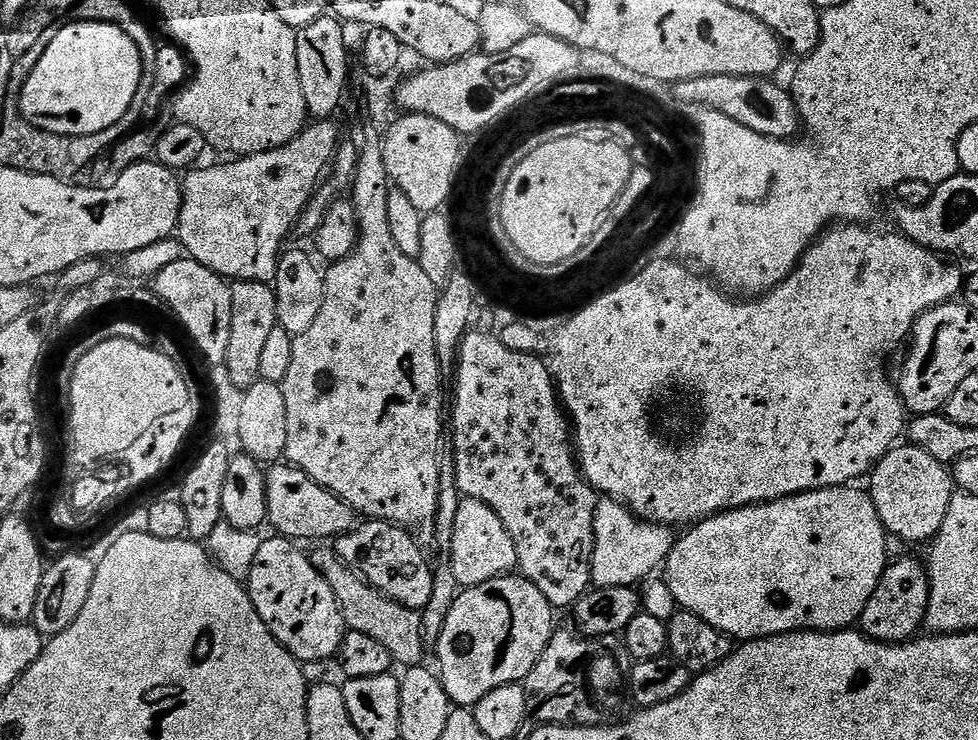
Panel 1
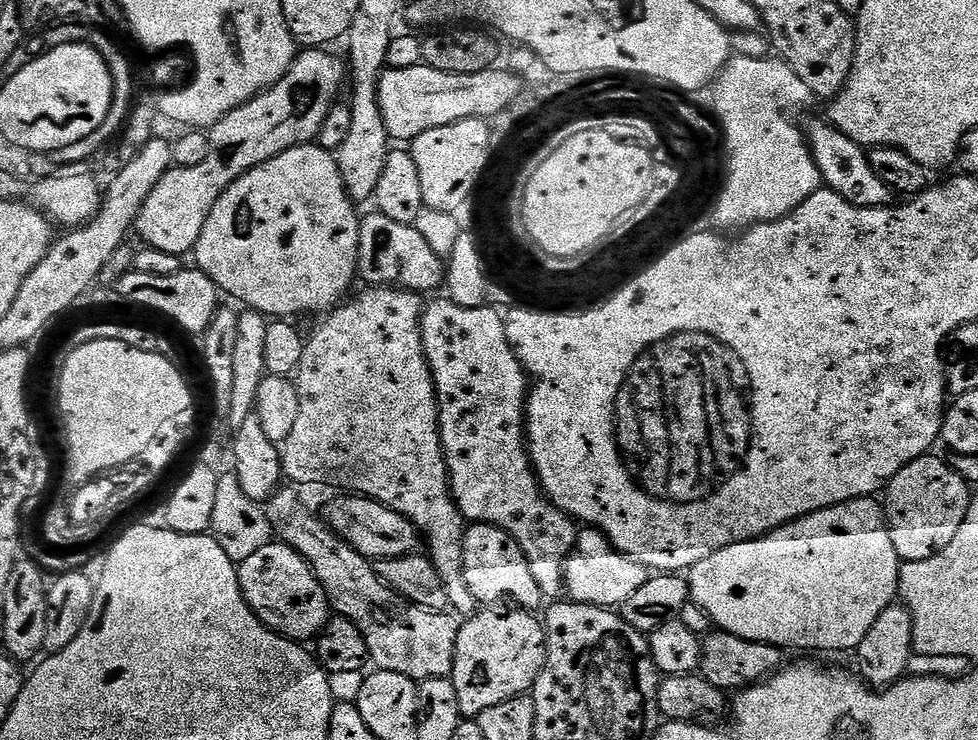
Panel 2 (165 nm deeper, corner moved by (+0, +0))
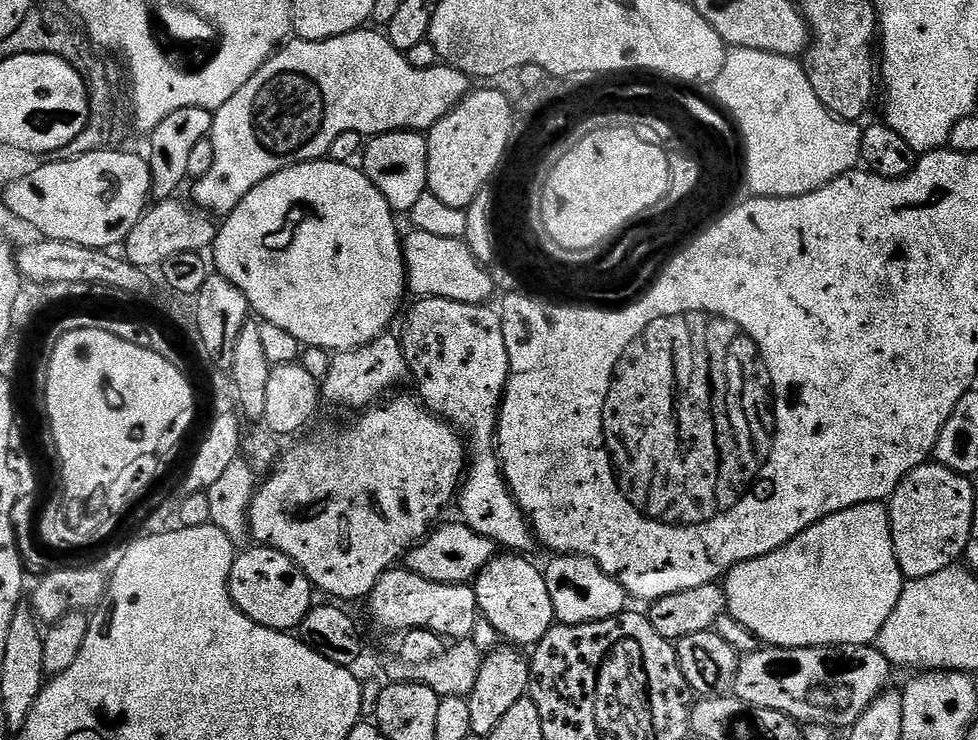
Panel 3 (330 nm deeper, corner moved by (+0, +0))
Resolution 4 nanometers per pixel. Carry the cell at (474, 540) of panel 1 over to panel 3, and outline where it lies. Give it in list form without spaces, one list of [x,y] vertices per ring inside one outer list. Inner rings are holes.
[[[497,554],[478,573],[474,581],[474,587],[479,615],[486,617],[490,626],[494,626],[494,630],[498,630],[501,641],[507,642],[509,645],[528,644],[527,646],[535,646],[552,629],[552,625],[557,623],[554,606],[550,603],[550,590],[546,590],[546,578],[543,571],[539,567],[536,569],[523,555]]]

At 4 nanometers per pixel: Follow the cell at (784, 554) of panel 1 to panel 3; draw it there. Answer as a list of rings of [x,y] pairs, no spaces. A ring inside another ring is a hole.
[[[883,503],[855,504],[846,510],[838,510],[802,530],[802,534],[795,536],[786,546],[766,554],[762,558],[754,558],[742,562],[729,570],[722,581],[722,587],[728,603],[727,615],[734,617],[746,630],[750,630],[765,645],[773,648],[831,648],[837,644],[867,644],[871,645],[879,637],[882,626],[886,626],[886,618],[894,614],[894,606],[898,606],[898,598],[905,586],[904,575],[898,566],[898,558],[894,554],[892,541],[892,523],[888,517],[887,507]]]

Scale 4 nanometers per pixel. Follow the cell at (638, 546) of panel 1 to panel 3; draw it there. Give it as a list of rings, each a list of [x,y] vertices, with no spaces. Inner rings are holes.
[[[556,554],[548,568],[543,569],[546,590],[550,590],[550,603],[561,624],[585,624],[602,618],[610,618],[629,607],[628,592],[617,580],[607,576],[593,560],[585,556]]]

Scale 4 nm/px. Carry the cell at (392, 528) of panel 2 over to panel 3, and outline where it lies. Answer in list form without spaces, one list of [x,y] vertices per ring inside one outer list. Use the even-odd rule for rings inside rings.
[[[440,522],[420,541],[412,545],[406,553],[406,567],[430,582],[439,584],[468,584],[498,554],[498,545],[490,538],[470,530],[463,522],[444,524]]]

